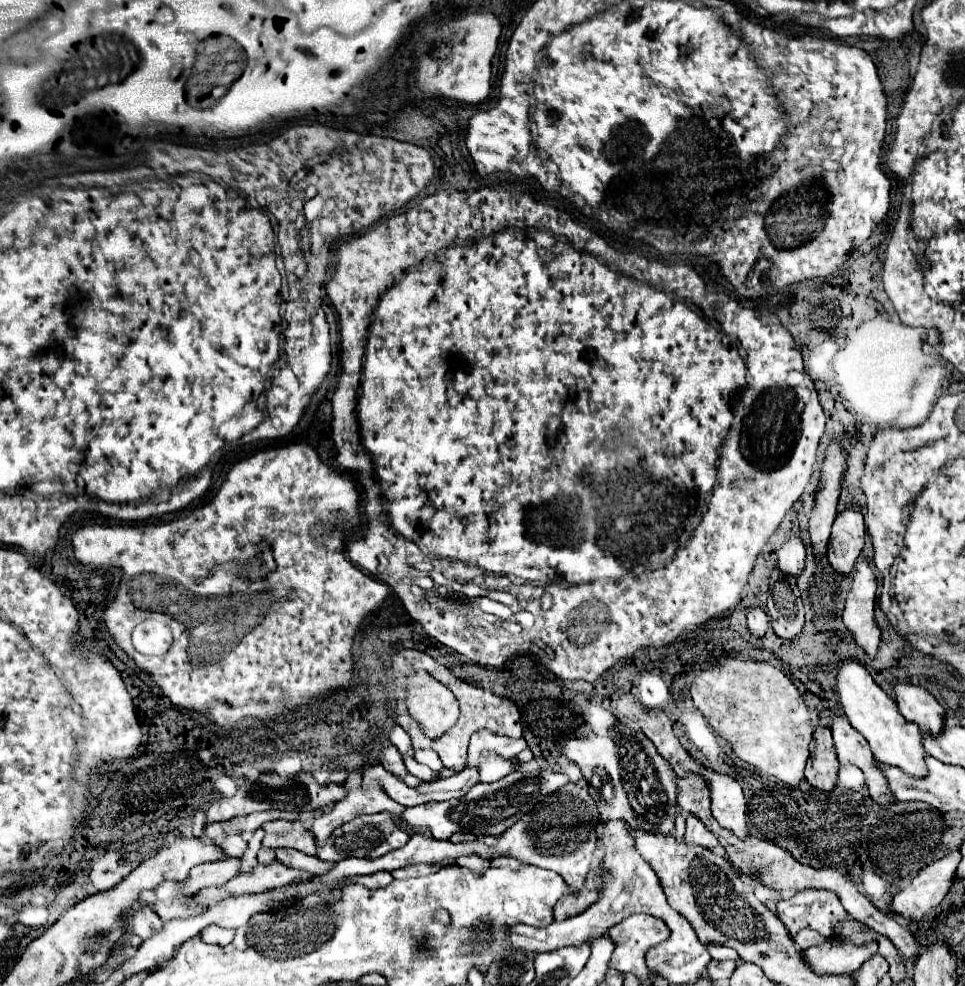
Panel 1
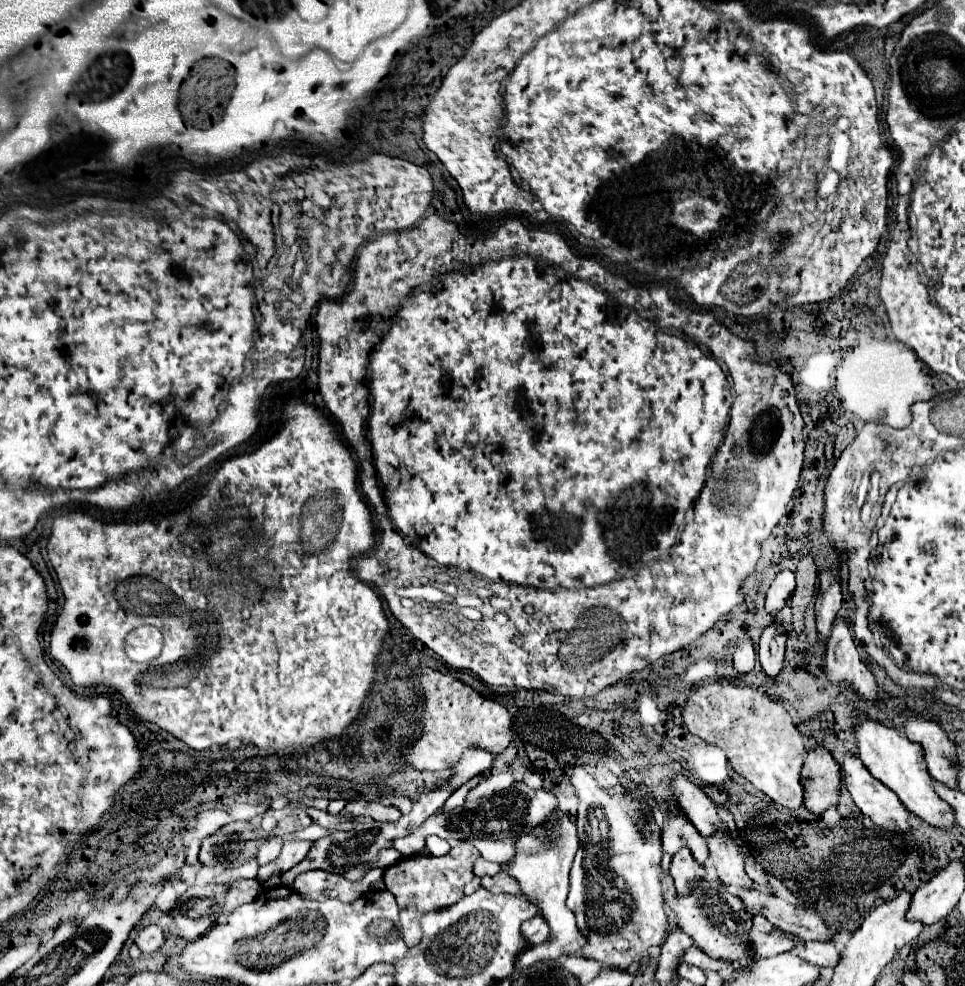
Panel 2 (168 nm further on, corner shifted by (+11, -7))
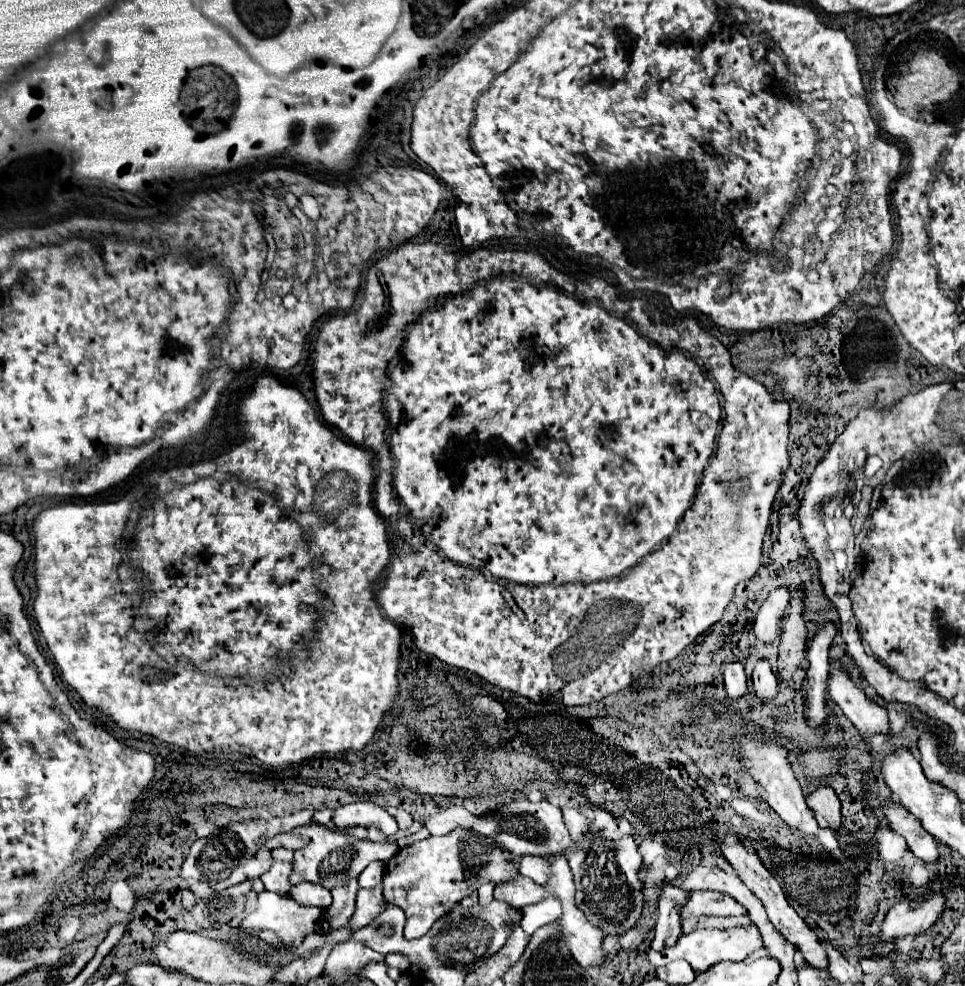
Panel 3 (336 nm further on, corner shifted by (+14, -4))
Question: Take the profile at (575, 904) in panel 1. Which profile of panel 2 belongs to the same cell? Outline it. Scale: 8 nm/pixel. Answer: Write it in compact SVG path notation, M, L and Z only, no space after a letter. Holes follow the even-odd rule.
M536 914L528 922L522 924L522 932L530 944L542 944L548 938L548 924L542 920L542 914Z

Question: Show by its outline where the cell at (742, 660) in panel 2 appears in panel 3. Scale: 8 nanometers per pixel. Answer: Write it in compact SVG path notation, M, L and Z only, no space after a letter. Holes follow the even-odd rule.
M735 661L735 663L729 663L725 667L725 691L727 691L727 697L737 701L741 699L743 695L749 693L747 689L747 679L745 679L745 671L743 671L743 663Z

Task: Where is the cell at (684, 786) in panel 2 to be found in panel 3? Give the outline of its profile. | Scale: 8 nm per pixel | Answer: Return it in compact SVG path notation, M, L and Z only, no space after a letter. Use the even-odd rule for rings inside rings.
M723 843L721 849L723 849L723 857L725 857L725 859L731 863L731 867L737 871L737 877L739 877L739 879L759 897L759 901L765 905L771 923L773 923L785 937L789 937L789 941L793 941L795 949L803 953L803 957L807 959L809 965L813 965L813 967L817 967L817 969L827 969L827 967L829 967L829 959L827 959L827 951L823 949L821 941L819 941L817 935L807 927L807 923L797 915L797 911L787 903L787 899L785 899L785 895L783 895L783 891L781 891L781 885L779 885L777 879L763 867L763 863L759 861L759 857L757 857L757 855L751 855L751 853L743 847L743 843L737 843L737 845Z

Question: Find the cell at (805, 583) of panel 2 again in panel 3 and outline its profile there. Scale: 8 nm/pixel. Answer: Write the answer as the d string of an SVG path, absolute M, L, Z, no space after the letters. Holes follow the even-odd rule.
M797 593L791 599L791 605L787 609L785 627L781 633L779 643L779 659L777 659L777 675L779 681L789 681L793 671L799 667L803 655L805 655L805 643L807 643L807 629L801 617L803 609L803 593Z

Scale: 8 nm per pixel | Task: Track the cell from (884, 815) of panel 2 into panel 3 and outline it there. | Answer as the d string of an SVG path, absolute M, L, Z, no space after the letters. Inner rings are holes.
M895 801L883 803L883 815L887 817L891 829L897 831L901 837L905 837L905 841L915 857L919 857L925 863L939 861L937 841L923 829L923 825L917 817L913 817L909 811L905 811Z

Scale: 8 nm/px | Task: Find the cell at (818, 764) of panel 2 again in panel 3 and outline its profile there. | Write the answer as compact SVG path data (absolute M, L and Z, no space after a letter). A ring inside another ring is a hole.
M819 787L807 797L807 805L815 811L817 823L821 829L839 829L841 827L841 805L839 797L831 787Z

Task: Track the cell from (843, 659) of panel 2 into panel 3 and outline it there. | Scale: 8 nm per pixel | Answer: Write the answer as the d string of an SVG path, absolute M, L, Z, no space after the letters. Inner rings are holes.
M831 663L827 691L829 697L841 707L845 717L857 727L863 741L869 741L875 735L891 737L887 711L865 697L863 689L841 669L841 663Z

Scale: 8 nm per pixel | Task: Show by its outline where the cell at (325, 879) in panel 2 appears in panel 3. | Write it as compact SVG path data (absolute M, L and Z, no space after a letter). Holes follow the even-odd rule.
M315 883L293 885L289 895L301 905L311 905L311 907L321 907L321 909L327 909L331 905L331 891Z

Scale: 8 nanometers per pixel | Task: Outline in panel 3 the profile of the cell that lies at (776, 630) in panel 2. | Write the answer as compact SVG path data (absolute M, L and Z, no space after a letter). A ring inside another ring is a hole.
M765 659L757 661L757 667L755 667L751 679L753 679L751 693L761 703L767 703L777 695L777 677L775 677L775 673L771 671L771 667L769 667L769 663Z

